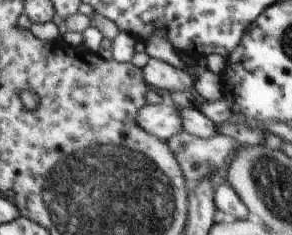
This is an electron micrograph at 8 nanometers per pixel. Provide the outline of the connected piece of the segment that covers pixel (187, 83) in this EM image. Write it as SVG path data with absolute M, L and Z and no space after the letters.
M150 58L142 68L146 84L153 90L167 90L167 92L193 91L194 81L179 67L175 68L166 62Z

